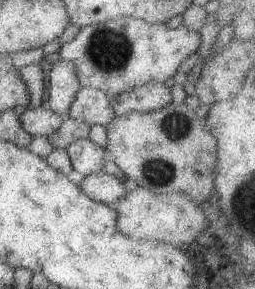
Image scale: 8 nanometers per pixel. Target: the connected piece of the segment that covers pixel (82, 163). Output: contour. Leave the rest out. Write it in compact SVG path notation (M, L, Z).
M91 139L75 140L66 148L74 170L84 176L91 173L101 173L104 170L105 149Z

